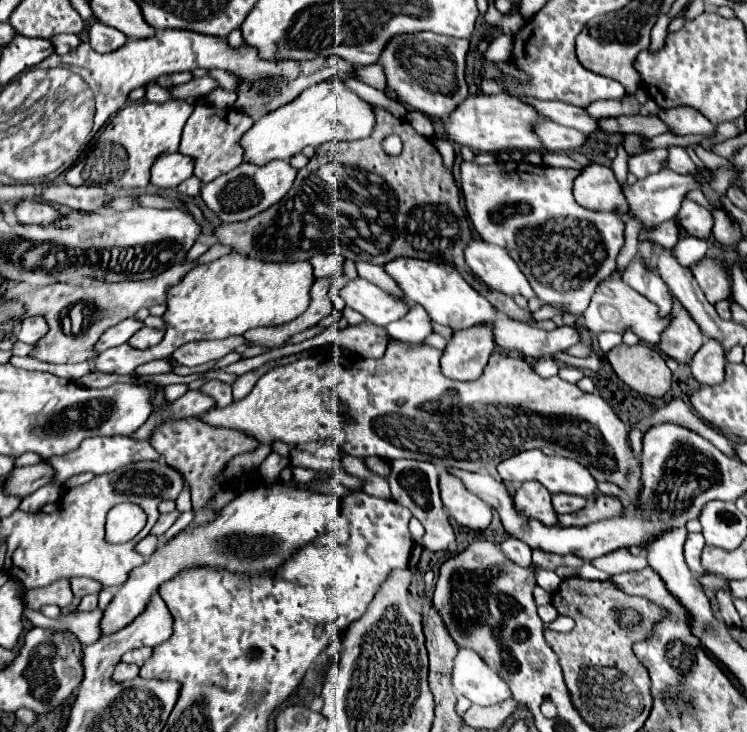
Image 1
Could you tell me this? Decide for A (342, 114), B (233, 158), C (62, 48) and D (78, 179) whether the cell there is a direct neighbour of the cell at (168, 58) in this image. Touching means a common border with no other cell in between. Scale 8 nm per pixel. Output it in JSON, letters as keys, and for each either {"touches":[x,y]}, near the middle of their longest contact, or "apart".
{"A":{"touches":[291,99]},"B":{"touches":[244,113]},"C":{"touches":[71,49]},"D":{"touches":[121,107]}}

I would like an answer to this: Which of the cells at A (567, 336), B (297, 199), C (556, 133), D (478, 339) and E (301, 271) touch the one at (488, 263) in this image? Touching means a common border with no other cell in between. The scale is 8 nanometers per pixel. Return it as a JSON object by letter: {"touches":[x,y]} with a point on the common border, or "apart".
{"A":"apart","B":{"touches":[477,277]},"C":"apart","D":"apart","E":"apart"}

